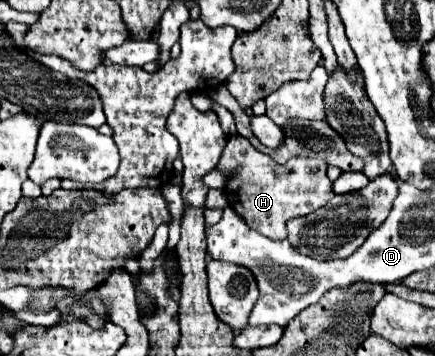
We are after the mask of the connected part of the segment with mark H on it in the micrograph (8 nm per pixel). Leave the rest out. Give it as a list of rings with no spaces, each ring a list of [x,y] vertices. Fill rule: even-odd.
[[[233,136],[227,140],[217,170],[229,174],[225,192],[229,204],[235,204],[231,208],[241,214],[249,228],[261,232],[267,238],[287,238],[285,224],[289,218],[311,214],[335,196],[333,182],[327,178],[327,164],[323,160],[295,156],[285,164],[277,164],[271,156],[255,150],[243,136]]]

